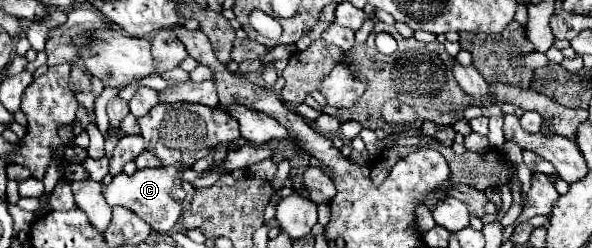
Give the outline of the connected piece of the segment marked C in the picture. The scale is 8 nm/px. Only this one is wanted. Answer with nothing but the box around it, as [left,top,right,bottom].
[104,163,184,231]

